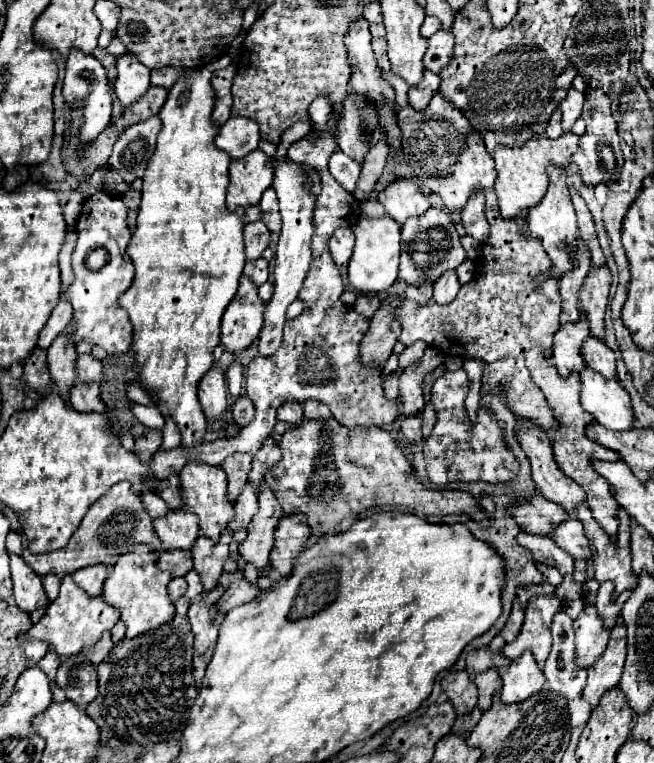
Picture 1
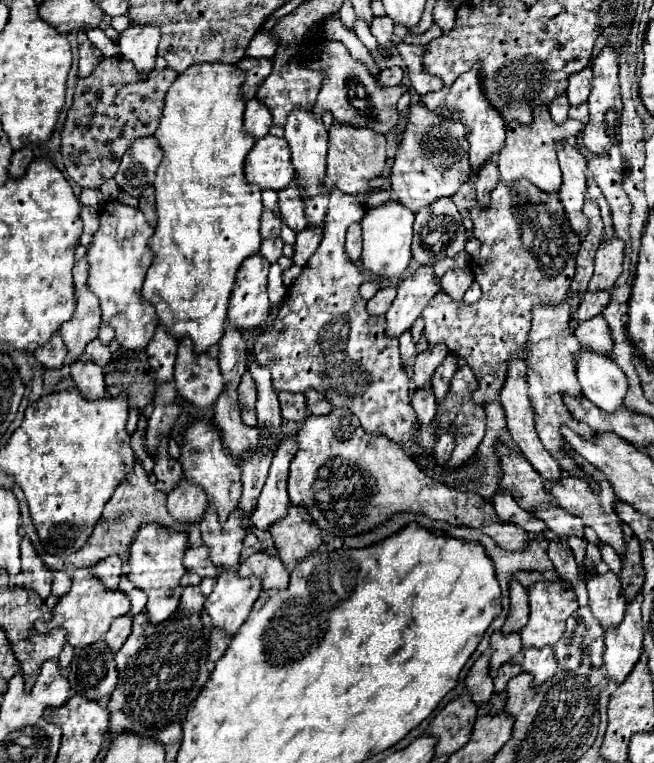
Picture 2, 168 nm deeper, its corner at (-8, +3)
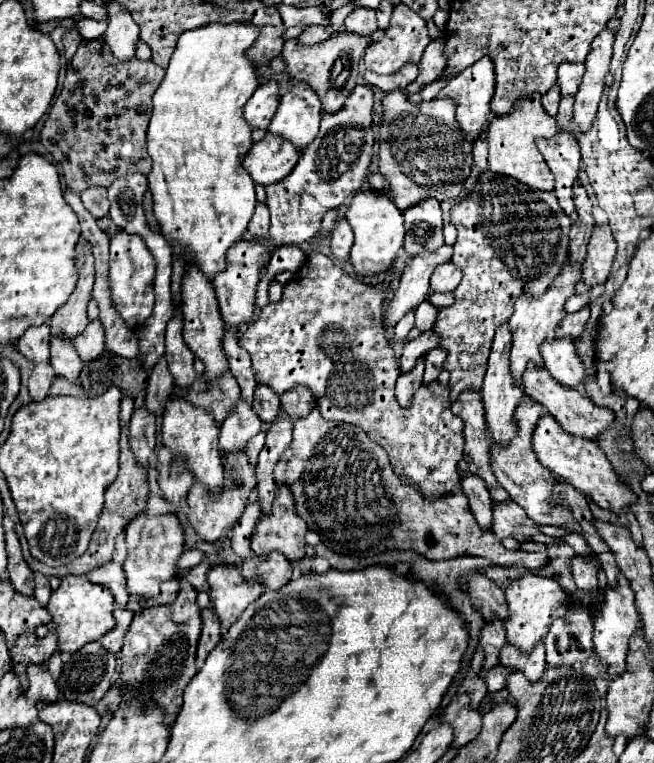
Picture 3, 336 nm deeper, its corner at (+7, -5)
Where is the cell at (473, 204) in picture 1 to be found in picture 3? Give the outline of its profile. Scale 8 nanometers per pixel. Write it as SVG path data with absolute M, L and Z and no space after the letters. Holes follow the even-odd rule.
M485 133L473 143L473 171L469 175L469 179L465 181L465 193L469 195L469 191L473 191L477 179L481 173L487 171L487 143L485 143Z

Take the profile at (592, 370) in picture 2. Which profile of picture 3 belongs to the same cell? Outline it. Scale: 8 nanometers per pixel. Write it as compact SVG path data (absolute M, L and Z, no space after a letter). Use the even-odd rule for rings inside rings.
M555 339L541 345L541 355L545 359L545 369L551 377L565 387L583 387L585 365L575 351L571 339Z

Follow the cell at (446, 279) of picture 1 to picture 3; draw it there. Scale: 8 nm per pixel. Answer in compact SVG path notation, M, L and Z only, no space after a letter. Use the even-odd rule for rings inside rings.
M445 263L437 267L431 275L431 291L433 293L453 293L461 283L461 269L453 263Z

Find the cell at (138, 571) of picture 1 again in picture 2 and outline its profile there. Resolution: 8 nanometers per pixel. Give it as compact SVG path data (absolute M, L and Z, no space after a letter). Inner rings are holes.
M158 523L142 525L138 535L136 535L136 541L130 549L132 573L128 575L128 579L148 595L146 611L152 617L152 623L162 623L178 607L178 601L180 601L180 595L182 595L180 577L186 573L186 567L182 563L186 549L188 549L188 533L170 531L170 529L164 529Z

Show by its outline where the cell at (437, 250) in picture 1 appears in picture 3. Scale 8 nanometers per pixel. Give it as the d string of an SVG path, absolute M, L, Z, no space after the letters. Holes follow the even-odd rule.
M425 199L405 211L405 253L415 257L443 245L443 219L437 199Z

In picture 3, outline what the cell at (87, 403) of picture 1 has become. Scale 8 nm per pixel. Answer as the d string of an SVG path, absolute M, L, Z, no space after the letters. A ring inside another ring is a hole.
M51 337L51 367L55 373L67 381L77 383L83 361L77 357L73 343L61 337Z

